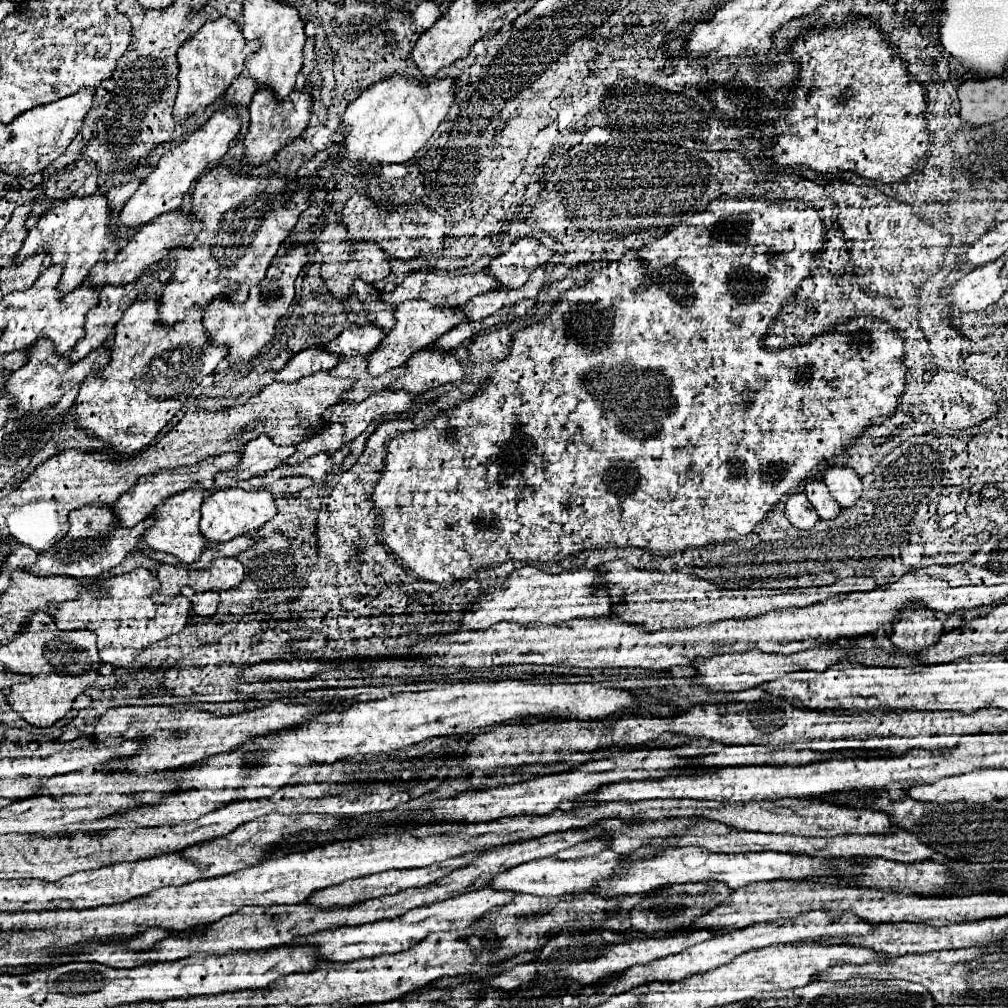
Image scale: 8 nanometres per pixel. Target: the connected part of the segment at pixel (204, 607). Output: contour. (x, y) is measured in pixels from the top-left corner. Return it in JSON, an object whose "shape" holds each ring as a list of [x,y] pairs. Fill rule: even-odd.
{"shape":[[[185,590],[183,594],[187,594],[189,602],[193,604],[195,614],[199,616],[213,616],[217,606],[219,606],[219,592],[193,592],[193,590]]]}

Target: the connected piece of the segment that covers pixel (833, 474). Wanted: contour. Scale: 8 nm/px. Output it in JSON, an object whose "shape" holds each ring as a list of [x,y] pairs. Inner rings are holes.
{"shape":[[[833,466],[825,472],[823,476],[831,496],[835,498],[835,502],[841,506],[841,508],[851,508],[857,504],[857,500],[861,498],[863,494],[863,488],[861,488],[861,478],[849,470],[849,468],[839,468],[839,466]]]}

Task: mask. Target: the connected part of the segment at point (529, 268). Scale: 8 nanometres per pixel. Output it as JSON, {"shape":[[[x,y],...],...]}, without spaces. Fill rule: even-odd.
{"shape":[[[523,236],[507,252],[493,258],[487,270],[497,278],[499,288],[519,288],[531,272],[543,266],[553,254],[555,252],[535,236]]]}

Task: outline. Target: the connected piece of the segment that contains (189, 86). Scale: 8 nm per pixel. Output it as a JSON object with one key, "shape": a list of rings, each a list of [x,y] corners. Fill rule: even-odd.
{"shape":[[[217,18],[217,20],[205,22],[205,26],[189,42],[185,42],[185,46],[181,46],[181,50],[177,52],[179,92],[173,106],[173,118],[187,120],[197,110],[207,108],[219,96],[223,96],[225,90],[231,86],[231,82],[241,76],[243,62],[251,54],[255,54],[259,48],[261,44],[245,40],[239,26],[229,18]]]}

